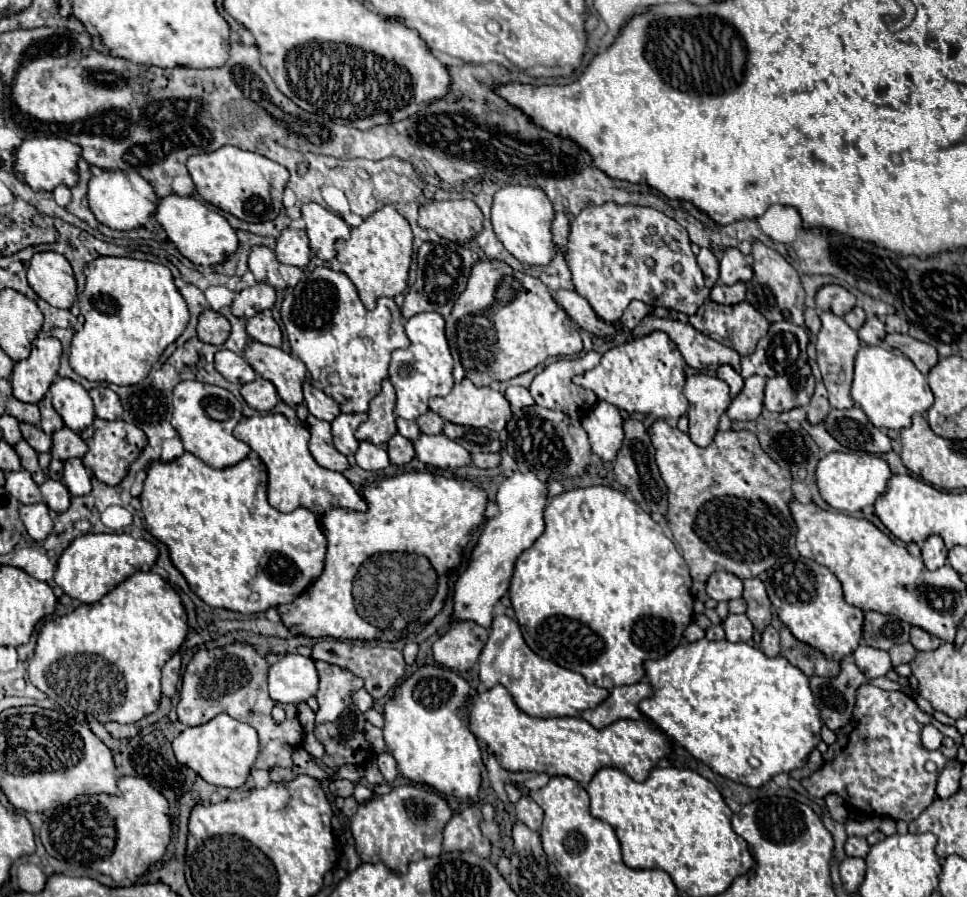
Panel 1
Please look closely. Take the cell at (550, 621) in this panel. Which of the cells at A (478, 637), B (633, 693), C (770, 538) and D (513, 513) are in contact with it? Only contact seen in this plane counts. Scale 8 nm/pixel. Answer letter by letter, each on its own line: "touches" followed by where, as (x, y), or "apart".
A: apart
B: touches (626, 684)
C: touches (680, 552)
D: touches (529, 546)

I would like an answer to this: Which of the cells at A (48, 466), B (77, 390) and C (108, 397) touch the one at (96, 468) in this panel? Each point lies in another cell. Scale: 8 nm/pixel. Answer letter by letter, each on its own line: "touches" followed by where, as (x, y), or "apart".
A: apart
B: touches (88, 425)
C: touches (108, 419)

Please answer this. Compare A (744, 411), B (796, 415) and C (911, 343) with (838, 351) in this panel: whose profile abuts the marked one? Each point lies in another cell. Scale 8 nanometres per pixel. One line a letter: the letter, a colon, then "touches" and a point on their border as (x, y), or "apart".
A: apart
B: apart
C: apart

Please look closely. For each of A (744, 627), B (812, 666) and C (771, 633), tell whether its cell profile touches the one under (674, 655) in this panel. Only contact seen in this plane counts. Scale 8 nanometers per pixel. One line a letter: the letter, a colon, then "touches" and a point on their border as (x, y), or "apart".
A: touches (738, 641)
B: touches (794, 665)
C: touches (767, 655)

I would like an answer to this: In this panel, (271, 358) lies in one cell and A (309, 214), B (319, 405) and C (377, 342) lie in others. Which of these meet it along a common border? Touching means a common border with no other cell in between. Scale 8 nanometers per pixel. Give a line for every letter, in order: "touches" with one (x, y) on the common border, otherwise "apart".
A: apart
B: touches (303, 392)
C: touches (300, 359)

